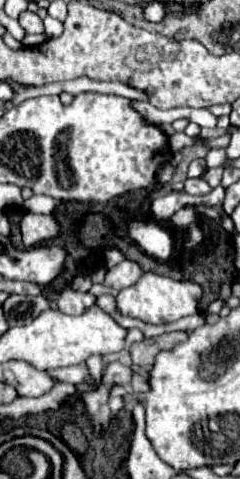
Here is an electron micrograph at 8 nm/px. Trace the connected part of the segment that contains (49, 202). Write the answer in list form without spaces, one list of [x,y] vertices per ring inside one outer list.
[[[32,195],[28,201],[24,201],[24,207],[28,211],[34,213],[42,213],[42,215],[52,215],[52,211],[64,201],[58,201],[54,197],[46,197],[46,195]]]

